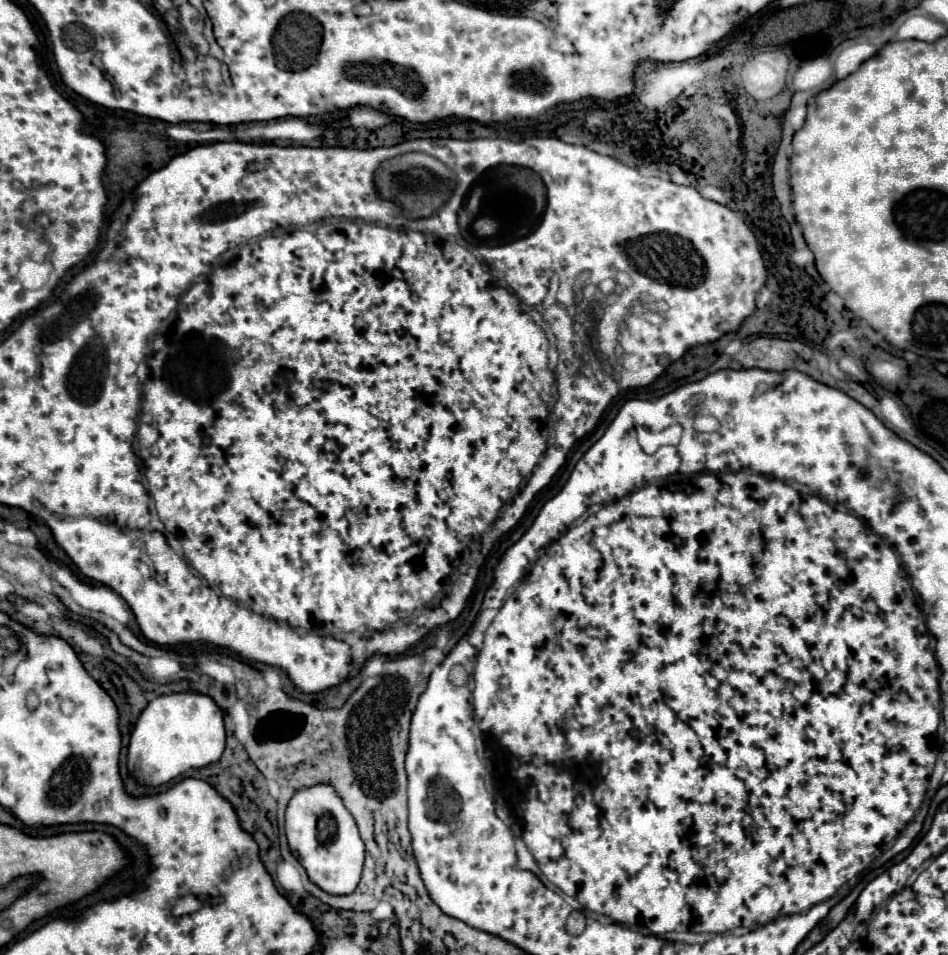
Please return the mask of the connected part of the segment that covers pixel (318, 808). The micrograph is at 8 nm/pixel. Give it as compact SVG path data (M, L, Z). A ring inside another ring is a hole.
M311 785L297 791L285 811L285 831L291 853L305 867L309 879L331 895L353 893L363 869L365 849L357 823L331 785Z

